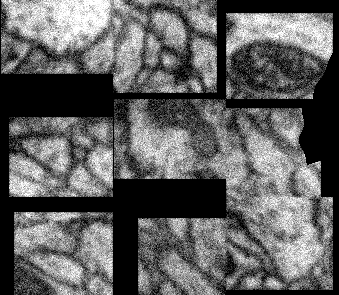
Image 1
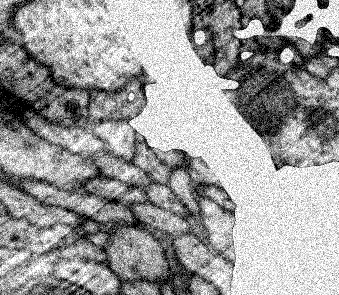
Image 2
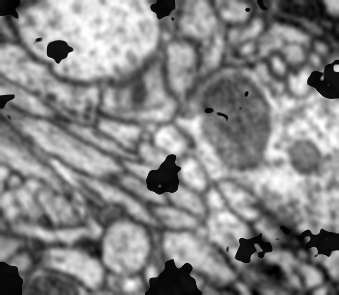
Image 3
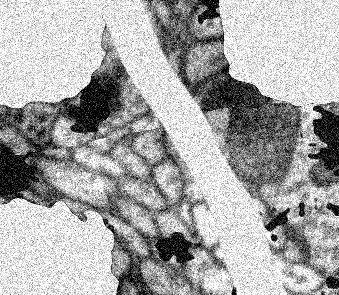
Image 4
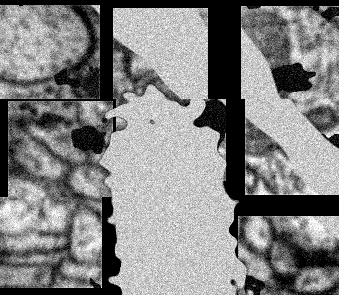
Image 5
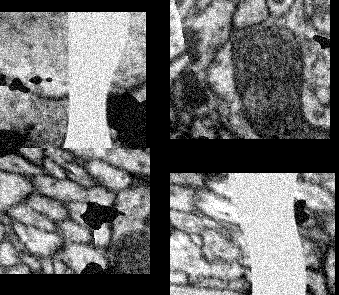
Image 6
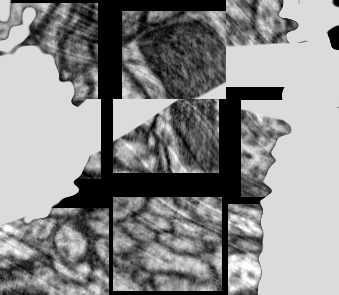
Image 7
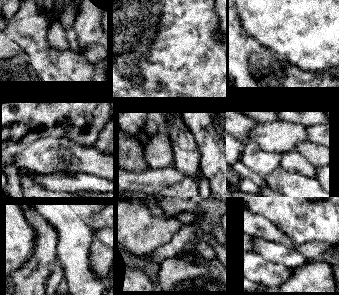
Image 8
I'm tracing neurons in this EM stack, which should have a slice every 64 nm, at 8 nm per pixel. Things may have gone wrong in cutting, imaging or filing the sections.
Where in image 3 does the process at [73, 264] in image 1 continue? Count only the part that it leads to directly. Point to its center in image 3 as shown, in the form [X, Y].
[87, 269]

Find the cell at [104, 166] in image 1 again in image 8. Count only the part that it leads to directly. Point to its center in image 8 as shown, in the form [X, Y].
[159, 153]

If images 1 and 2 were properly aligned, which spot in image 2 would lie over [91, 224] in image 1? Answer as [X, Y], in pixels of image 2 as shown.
[125, 233]

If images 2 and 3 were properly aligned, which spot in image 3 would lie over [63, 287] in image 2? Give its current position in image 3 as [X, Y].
[64, 282]

